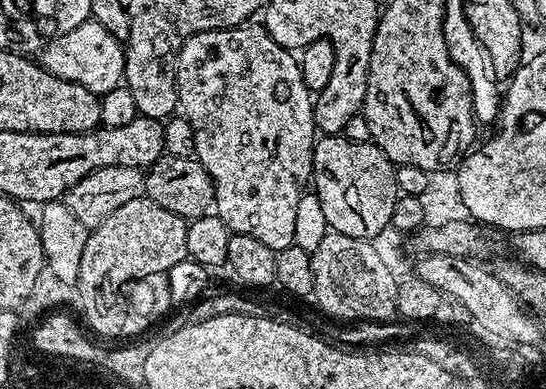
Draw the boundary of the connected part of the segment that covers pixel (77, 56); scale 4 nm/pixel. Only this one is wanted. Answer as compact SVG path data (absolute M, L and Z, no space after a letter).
M89 18L76 25L72 33L64 33L47 43L40 52L40 62L48 73L76 85L84 85L93 95L102 96L116 89L123 82L126 73L126 52L123 44L104 25Z

